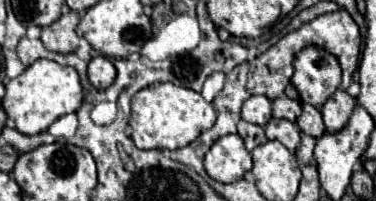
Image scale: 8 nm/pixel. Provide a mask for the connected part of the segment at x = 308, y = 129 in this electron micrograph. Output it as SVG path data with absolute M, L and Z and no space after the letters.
M302 104L302 114L298 116L296 124L300 126L300 130L308 136L314 136L314 138L320 138L324 134L324 120L322 120L322 114L310 106L310 104Z

